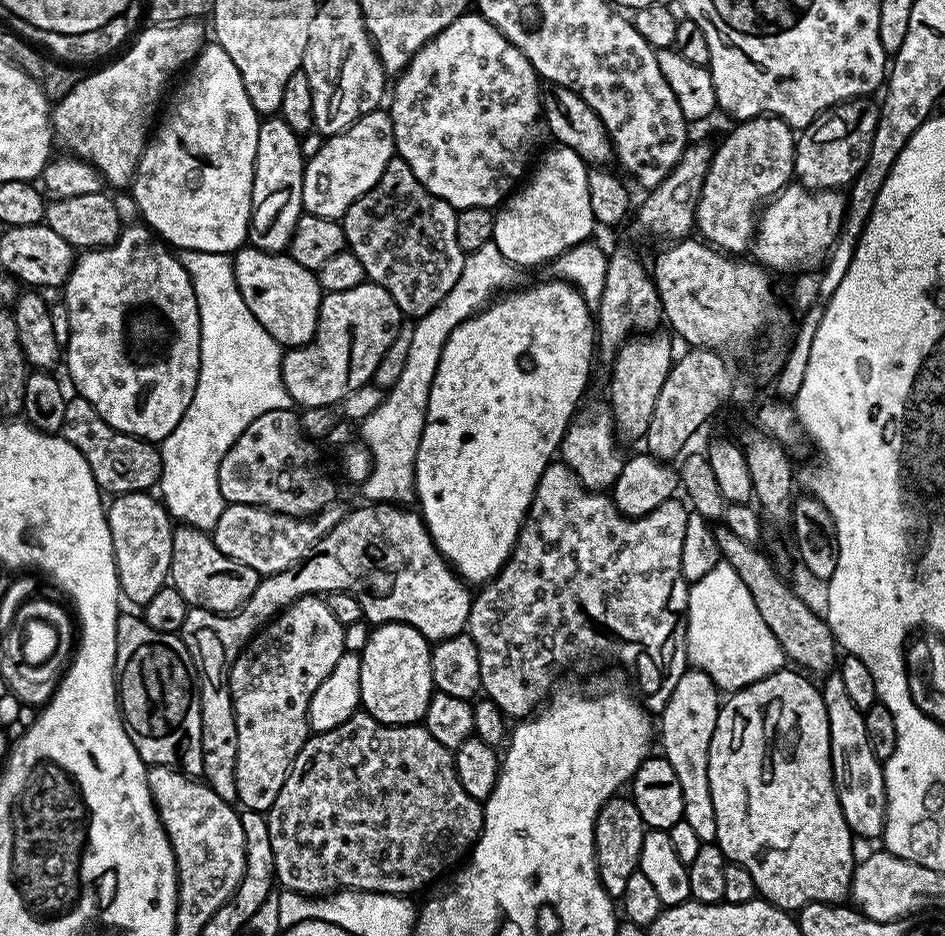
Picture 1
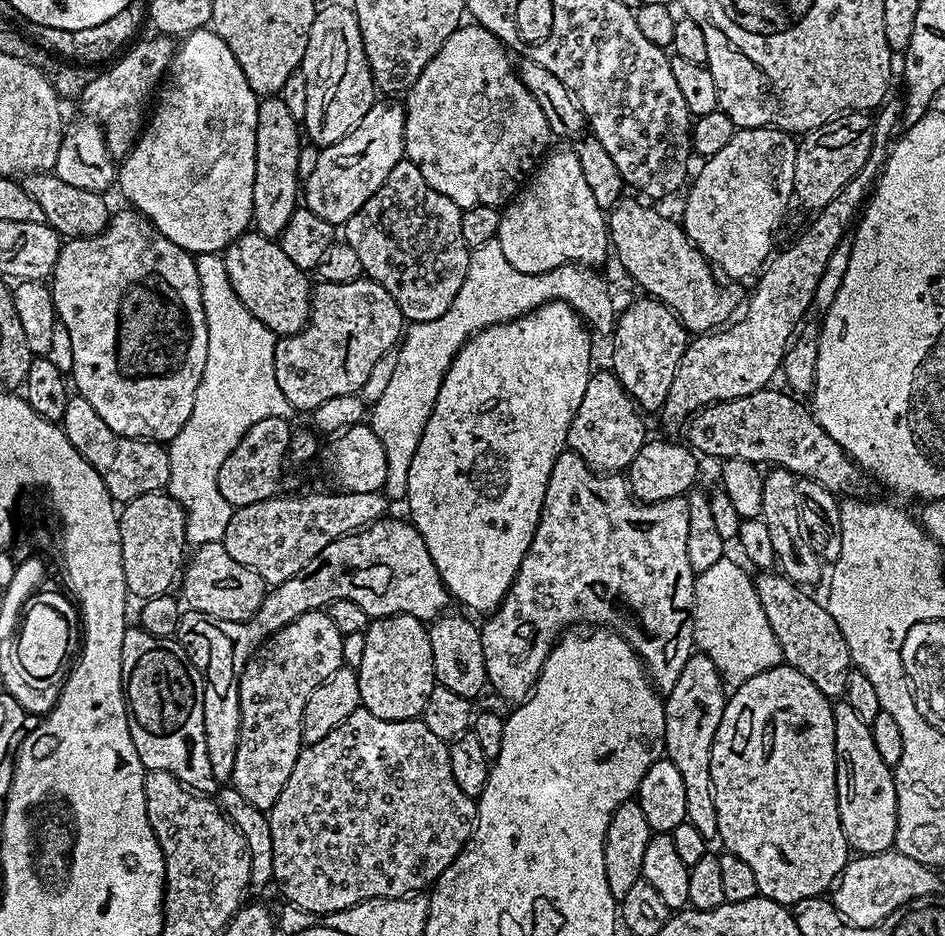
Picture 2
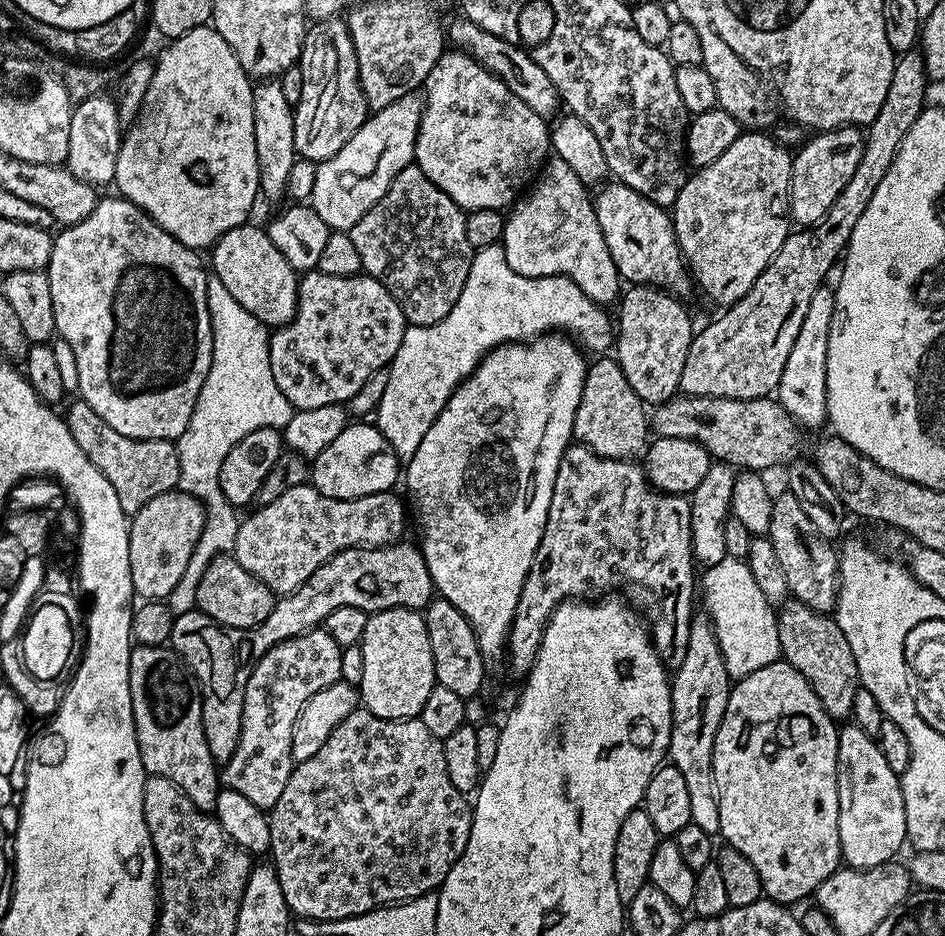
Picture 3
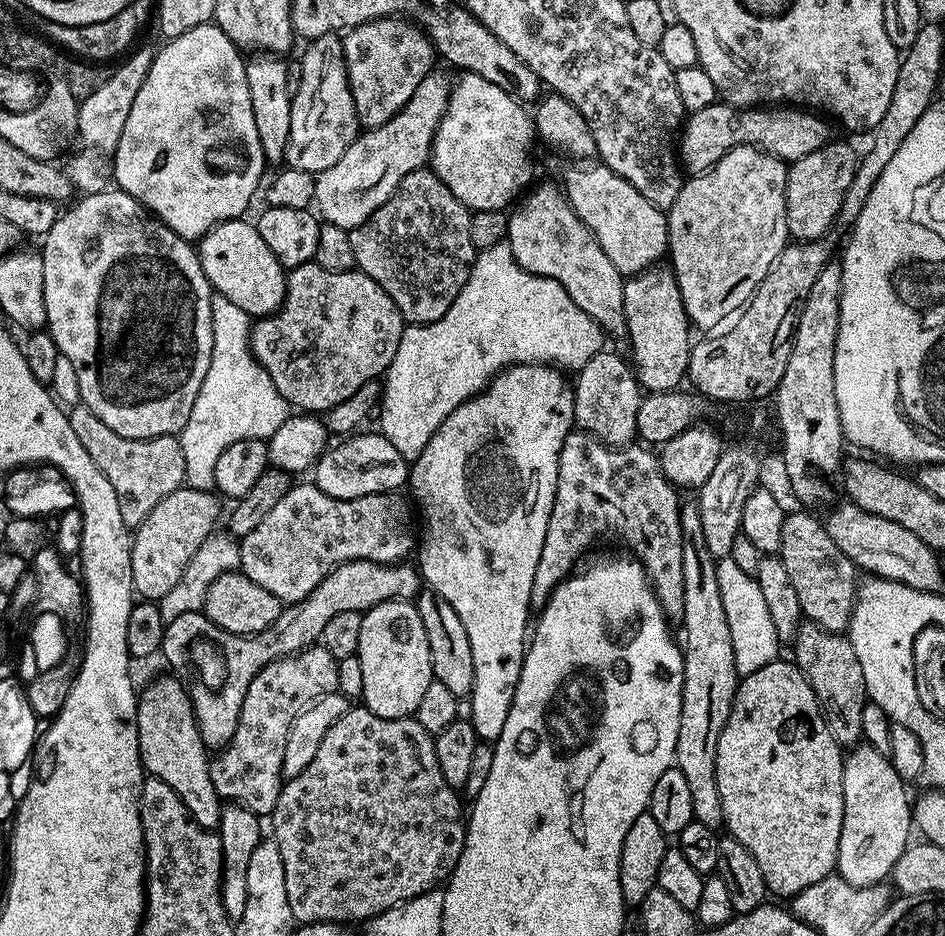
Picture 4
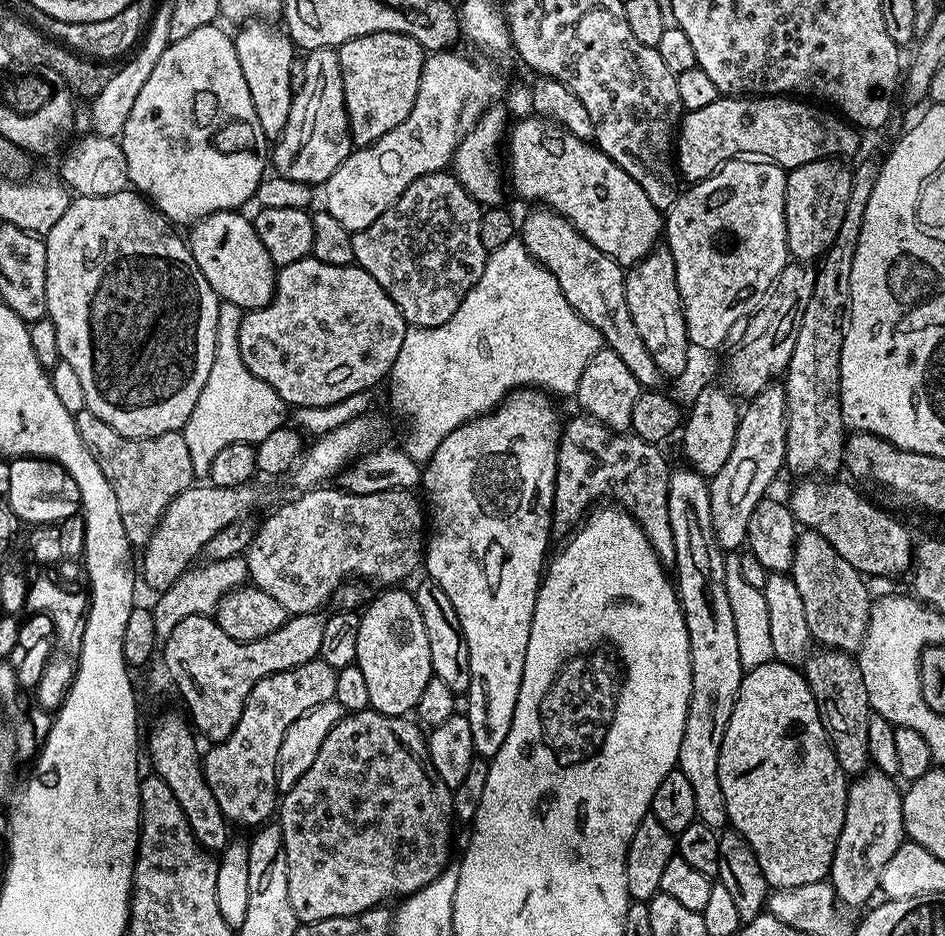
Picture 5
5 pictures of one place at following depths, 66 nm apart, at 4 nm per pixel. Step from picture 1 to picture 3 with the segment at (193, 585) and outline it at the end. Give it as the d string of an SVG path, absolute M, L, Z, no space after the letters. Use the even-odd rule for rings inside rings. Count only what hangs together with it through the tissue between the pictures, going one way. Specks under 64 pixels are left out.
M225 554L215 556L210 566L206 566L198 582L196 608L225 628L253 628L270 618L270 610L274 610L277 599L277 593L269 590L258 578L254 578L250 570L239 564L235 555Z

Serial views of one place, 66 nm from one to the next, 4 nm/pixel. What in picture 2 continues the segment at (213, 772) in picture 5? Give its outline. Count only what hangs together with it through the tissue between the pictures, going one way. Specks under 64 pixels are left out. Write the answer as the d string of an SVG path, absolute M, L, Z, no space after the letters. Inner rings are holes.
M327 611L308 612L295 619L294 622L282 626L282 630L278 630L272 637L265 640L260 649L246 662L240 675L240 737L238 738L238 754L234 754L234 770L230 784L231 787L238 790L238 794L242 794L242 798L246 798L246 802L250 802L250 806L258 806L267 810L274 806L274 802L278 802L278 794L282 794L282 786L286 786L286 778L290 778L290 770L294 770L294 762L298 762L298 754L304 744L302 714L306 710L306 702L309 700L310 694L314 694L314 690L318 690L318 686L322 686L322 682L326 682L326 678L330 678L330 674L334 674L334 670L345 667L344 644L346 644L345 637L341 636L338 626L334 626Z

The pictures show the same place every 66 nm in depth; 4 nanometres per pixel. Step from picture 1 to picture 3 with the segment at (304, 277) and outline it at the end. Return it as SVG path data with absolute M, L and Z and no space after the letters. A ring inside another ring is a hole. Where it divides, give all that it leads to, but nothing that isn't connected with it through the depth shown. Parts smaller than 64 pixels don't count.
M252 222L240 224L234 230L222 234L222 238L212 245L211 273L222 282L222 286L226 286L226 290L230 290L230 295L241 306L246 306L246 310L250 310L250 314L254 314L254 318L261 320L265 326L288 324L294 318L298 306L298 286L300 285L298 273L292 269L290 262L286 262L286 258L282 258L278 246L270 242L267 231L263 227L255 228L254 224Z

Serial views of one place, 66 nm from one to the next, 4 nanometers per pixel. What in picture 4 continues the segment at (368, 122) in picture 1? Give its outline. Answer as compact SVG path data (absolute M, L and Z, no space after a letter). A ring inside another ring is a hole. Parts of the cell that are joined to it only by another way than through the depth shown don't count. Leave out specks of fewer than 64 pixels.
M439 70L429 72L426 78L422 78L418 90L414 90L410 102L406 102L406 106L398 114L394 114L390 122L377 128L369 128L363 134L357 135L356 141L348 147L346 154L342 154L342 158L338 158L338 162L334 162L334 166L330 166L315 177L314 204L319 215L327 223L347 230L357 228L362 222L366 222L366 218L370 218L370 214L374 214L374 210L378 210L378 206L382 206L382 202L390 198L390 194L394 194L394 190L400 185L402 178L406 178L406 174L429 163L432 155L432 139L448 105L449 91L450 80L447 80Z

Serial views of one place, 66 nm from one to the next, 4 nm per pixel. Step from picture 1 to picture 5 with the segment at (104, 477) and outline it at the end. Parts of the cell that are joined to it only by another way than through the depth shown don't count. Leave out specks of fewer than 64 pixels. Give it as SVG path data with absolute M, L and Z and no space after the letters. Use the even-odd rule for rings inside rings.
M81 407L79 411L75 413L78 438L82 438L86 450L90 450L102 474L106 474L114 498L118 498L118 514L122 514L122 530L126 530L126 538L133 549L143 549L160 525L165 510L184 490L193 487L190 446L186 446L183 431L135 440L106 426L106 422L89 408Z

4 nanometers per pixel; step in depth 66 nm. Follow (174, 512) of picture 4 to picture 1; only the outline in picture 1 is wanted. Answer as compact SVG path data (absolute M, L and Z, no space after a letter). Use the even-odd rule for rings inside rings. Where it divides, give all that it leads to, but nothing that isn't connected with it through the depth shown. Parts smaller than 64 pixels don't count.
M121 492L113 500L116 501L113 504L111 501L106 511L120 591L125 601L133 600L138 606L145 606L169 583L174 521L163 503L148 492Z

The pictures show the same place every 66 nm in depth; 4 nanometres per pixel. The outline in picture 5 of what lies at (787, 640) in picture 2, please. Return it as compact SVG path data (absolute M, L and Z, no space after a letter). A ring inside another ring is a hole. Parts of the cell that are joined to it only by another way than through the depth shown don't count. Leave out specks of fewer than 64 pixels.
M820 646L808 654L802 671L814 694L814 702L828 732L828 740L832 744L840 771L848 778L859 777L870 764L867 746L868 726L870 718L874 715L872 703L866 694L866 682L862 682L859 659L847 651Z

